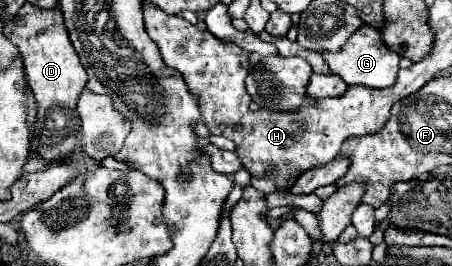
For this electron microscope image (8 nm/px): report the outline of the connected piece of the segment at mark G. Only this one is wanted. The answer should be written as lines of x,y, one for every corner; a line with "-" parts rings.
362,25
358,31
352,33
352,37
344,43
344,49
340,51
324,51
322,53
324,63
328,65
330,73
340,75
348,85
364,85
372,89
390,87
396,81
398,73
398,61
402,55
386,49
386,45
380,39
380,31
368,25

